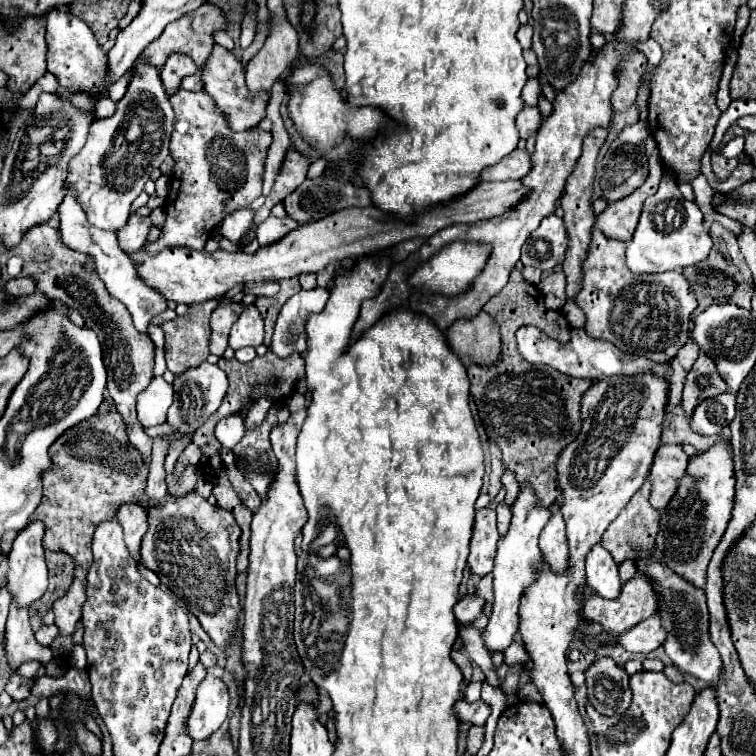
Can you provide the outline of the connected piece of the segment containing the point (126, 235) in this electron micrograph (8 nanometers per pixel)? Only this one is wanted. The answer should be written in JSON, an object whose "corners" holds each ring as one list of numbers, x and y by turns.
{"corners":[[132,214,128,218,128,224,126,228,120,228,118,232,118,242,120,242,120,248,124,252,134,252,134,250,140,250,148,238,148,232,152,228,152,222,150,218,144,218,144,216,138,216,138,214]]}

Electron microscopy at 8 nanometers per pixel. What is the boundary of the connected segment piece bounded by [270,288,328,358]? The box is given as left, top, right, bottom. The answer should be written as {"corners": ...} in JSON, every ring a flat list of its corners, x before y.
{"corners":[[314,288,310,292,302,290,294,294,282,308,274,336,270,342,270,350,280,356,288,358,290,354,306,352,308,348,308,334,306,334,306,320,310,314,318,314,324,310,328,302,328,288]]}

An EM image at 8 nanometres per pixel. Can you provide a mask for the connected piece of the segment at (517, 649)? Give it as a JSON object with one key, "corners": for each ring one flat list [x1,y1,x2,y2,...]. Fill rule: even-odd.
{"corners":[[514,640,508,648,506,648,506,652,504,652,504,664,500,666,500,678,504,680,504,676,506,676,506,672,508,672,508,668,512,666,512,664,516,664,516,662,530,662,530,656,528,656,528,652,526,652,526,648,524,648,524,644,520,642,520,640]]}

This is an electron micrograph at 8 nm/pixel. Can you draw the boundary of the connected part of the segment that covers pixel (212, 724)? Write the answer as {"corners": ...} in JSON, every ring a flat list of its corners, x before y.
{"corners":[[208,674,196,688,196,698,186,720,186,732,192,740,212,736,228,714,228,688,220,678]]}

